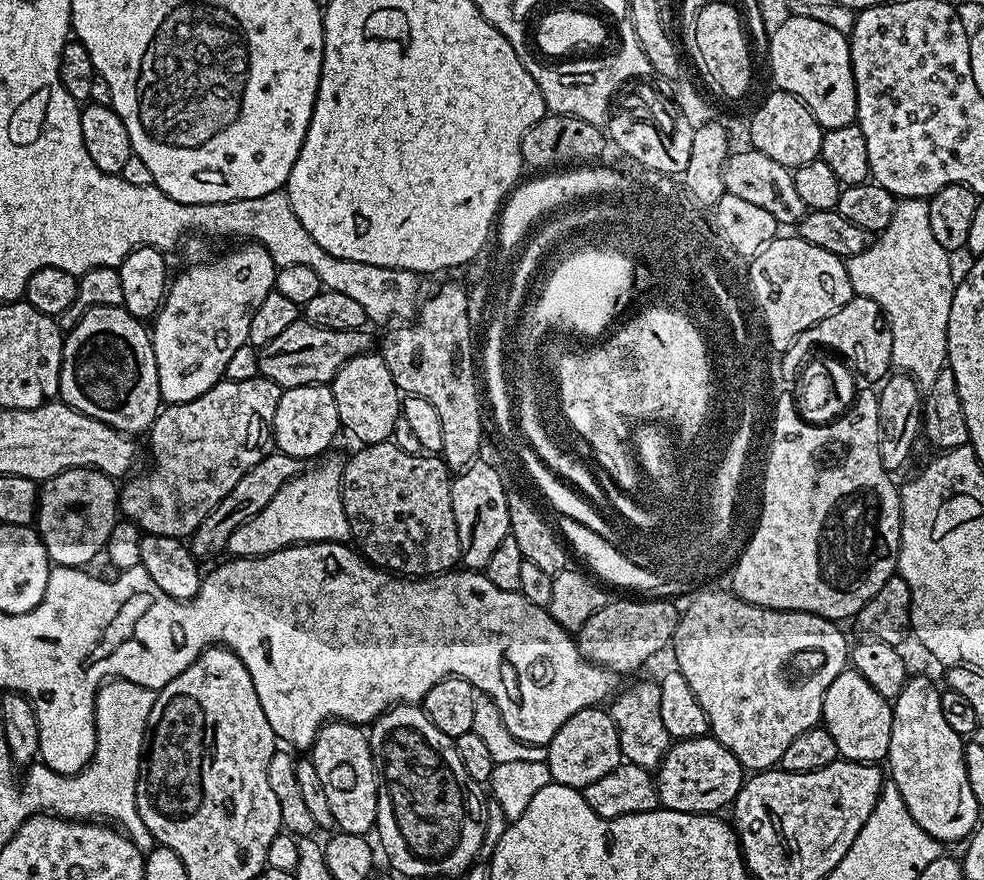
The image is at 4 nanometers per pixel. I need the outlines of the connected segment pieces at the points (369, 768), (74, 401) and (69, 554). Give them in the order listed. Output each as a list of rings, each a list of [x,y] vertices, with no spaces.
[[[329,722],[321,728],[320,733],[316,735],[316,741],[312,743],[310,749],[310,758],[314,762],[314,770],[318,770],[318,778],[322,778],[322,787],[326,790],[326,798],[330,802],[330,814],[334,821],[335,827],[341,832],[349,832],[350,834],[358,834],[359,836],[368,836],[376,827],[376,811],[378,810],[378,794],[376,793],[376,786],[378,777],[376,775],[376,767],[372,761],[372,751],[368,745],[368,732],[363,727],[346,724],[343,722]]]
[[[98,306],[94,310],[90,310],[64,336],[58,396],[63,403],[69,404],[71,408],[77,408],[82,414],[86,414],[90,418],[98,418],[98,422],[106,422],[114,430],[129,434],[137,434],[136,432],[141,432],[141,434],[147,433],[151,429],[153,422],[156,421],[156,415],[160,413],[162,407],[160,387],[158,386],[158,362],[154,358],[154,346],[152,345],[149,329],[141,321],[135,320],[123,306],[119,308],[114,306]]]
[[[71,468],[43,481],[38,492],[34,527],[40,533],[48,551],[49,561],[62,568],[84,568],[96,555],[105,551],[110,530],[118,522],[118,484],[113,477],[102,474],[96,468]]]

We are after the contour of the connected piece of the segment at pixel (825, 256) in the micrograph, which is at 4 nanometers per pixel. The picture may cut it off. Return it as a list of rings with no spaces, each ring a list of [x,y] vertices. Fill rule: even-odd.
[[[795,234],[777,235],[776,239],[770,242],[770,246],[766,246],[766,250],[751,257],[749,264],[752,264],[748,268],[752,296],[764,315],[764,328],[768,331],[768,340],[777,350],[787,348],[795,336],[810,330],[818,322],[822,322],[822,318],[830,318],[830,314],[842,310],[842,306],[846,306],[846,302],[850,302],[854,295],[847,263],[841,257],[830,254],[830,250],[822,250],[822,246],[813,246],[811,242],[806,242]]]

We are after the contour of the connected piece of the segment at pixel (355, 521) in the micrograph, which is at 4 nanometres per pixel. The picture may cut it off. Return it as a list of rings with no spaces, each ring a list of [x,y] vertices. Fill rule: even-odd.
[[[394,442],[365,444],[357,449],[348,461],[343,461],[340,493],[352,531],[351,539],[357,540],[355,543],[364,559],[404,578],[438,576],[441,572],[453,571],[461,559],[452,505],[453,477],[448,465],[436,454],[406,454],[406,450]]]

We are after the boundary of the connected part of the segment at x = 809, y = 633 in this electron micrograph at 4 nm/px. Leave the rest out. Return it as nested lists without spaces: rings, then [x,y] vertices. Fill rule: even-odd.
[[[706,590],[697,591],[691,597],[693,600],[689,602],[688,609],[685,607],[681,611],[676,632],[672,635],[670,652],[676,655],[675,671],[680,672],[682,678],[686,678],[686,682],[690,682],[690,690],[694,690],[694,698],[698,698],[698,702],[702,702],[702,710],[706,710],[706,718],[708,719],[711,736],[719,744],[726,746],[726,750],[730,750],[730,754],[734,754],[734,758],[738,758],[738,762],[745,770],[755,774],[757,772],[775,769],[779,765],[783,752],[789,748],[790,742],[794,742],[794,738],[798,738],[798,734],[803,734],[805,730],[815,728],[821,723],[822,702],[824,701],[826,690],[830,686],[830,682],[834,682],[834,678],[838,678],[838,674],[842,674],[849,667],[850,640],[844,637],[844,632],[840,629],[843,627],[835,620],[827,620],[809,612],[783,612],[782,610],[774,610],[773,608],[754,606],[731,590],[725,590],[725,592],[704,591]],[[803,652],[817,652],[820,655],[820,665],[809,676],[802,677],[799,684],[796,680],[788,680],[788,663],[795,656],[802,655]]]

